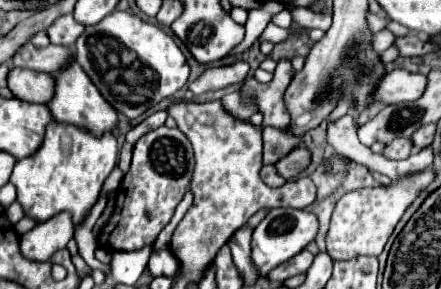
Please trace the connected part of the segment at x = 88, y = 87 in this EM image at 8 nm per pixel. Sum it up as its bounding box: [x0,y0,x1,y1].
[46,59,118,135]

